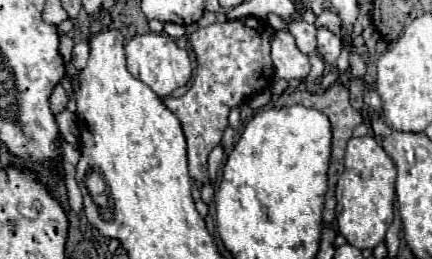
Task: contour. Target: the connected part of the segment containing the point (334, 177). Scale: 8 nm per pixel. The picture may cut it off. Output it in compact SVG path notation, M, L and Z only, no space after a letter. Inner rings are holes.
M333 84L329 90L325 90L323 94L309 94L309 92L295 92L293 94L295 104L303 104L307 108L315 108L319 112L323 112L333 128L333 154L331 154L331 164L329 164L329 188L325 192L325 212L323 212L323 222L325 224L333 224L335 222L335 186L339 176L343 174L343 156L345 156L345 146L347 140L353 134L353 128L363 120L361 112L353 110L349 104L349 90L343 84Z

